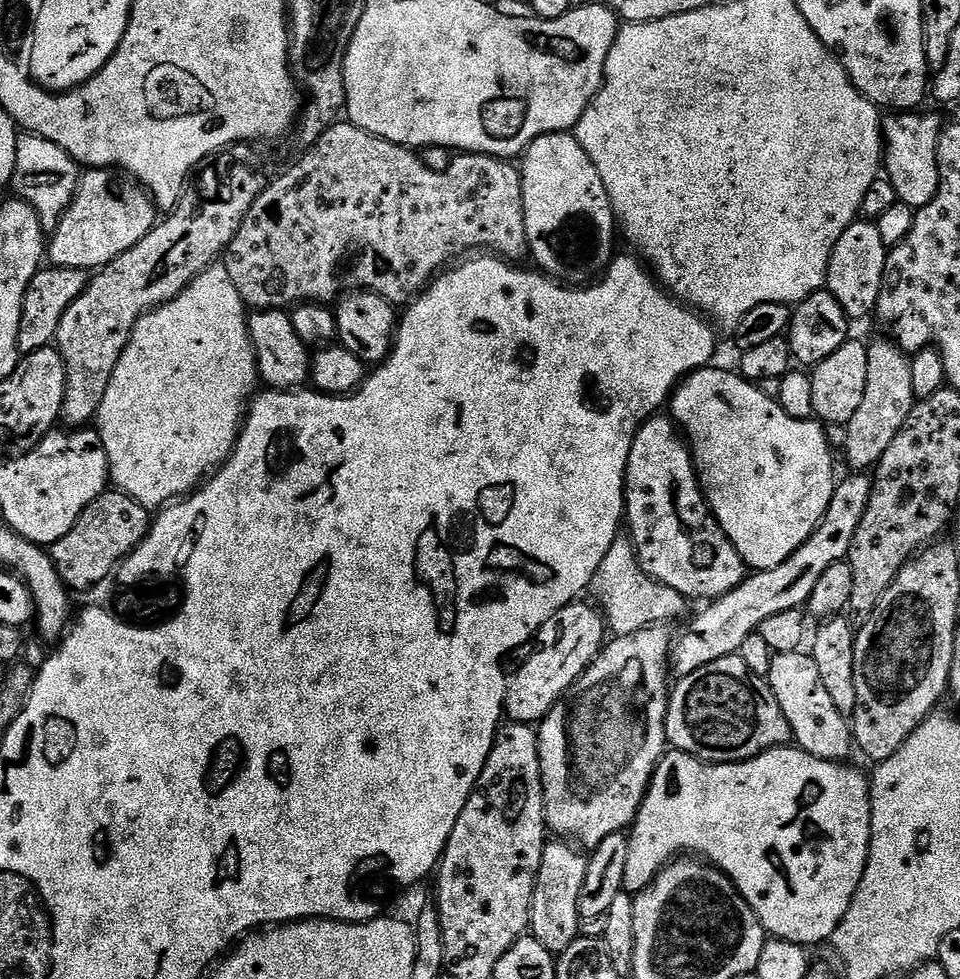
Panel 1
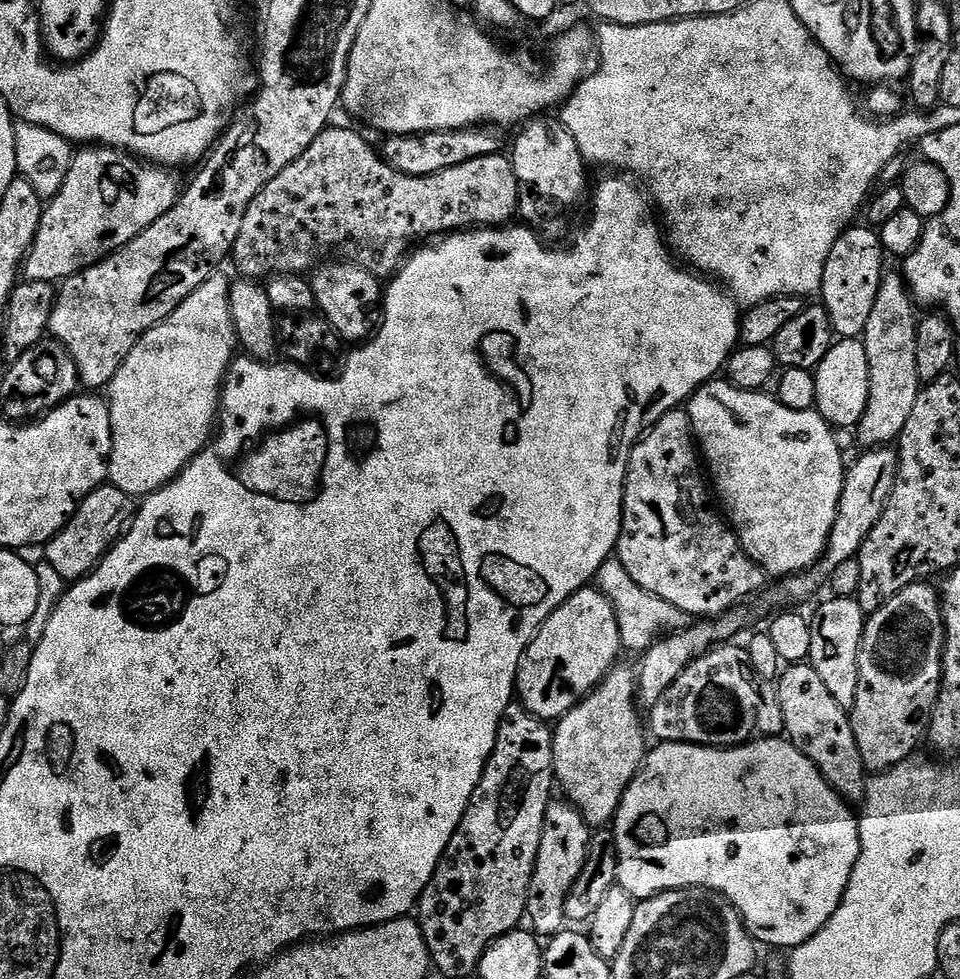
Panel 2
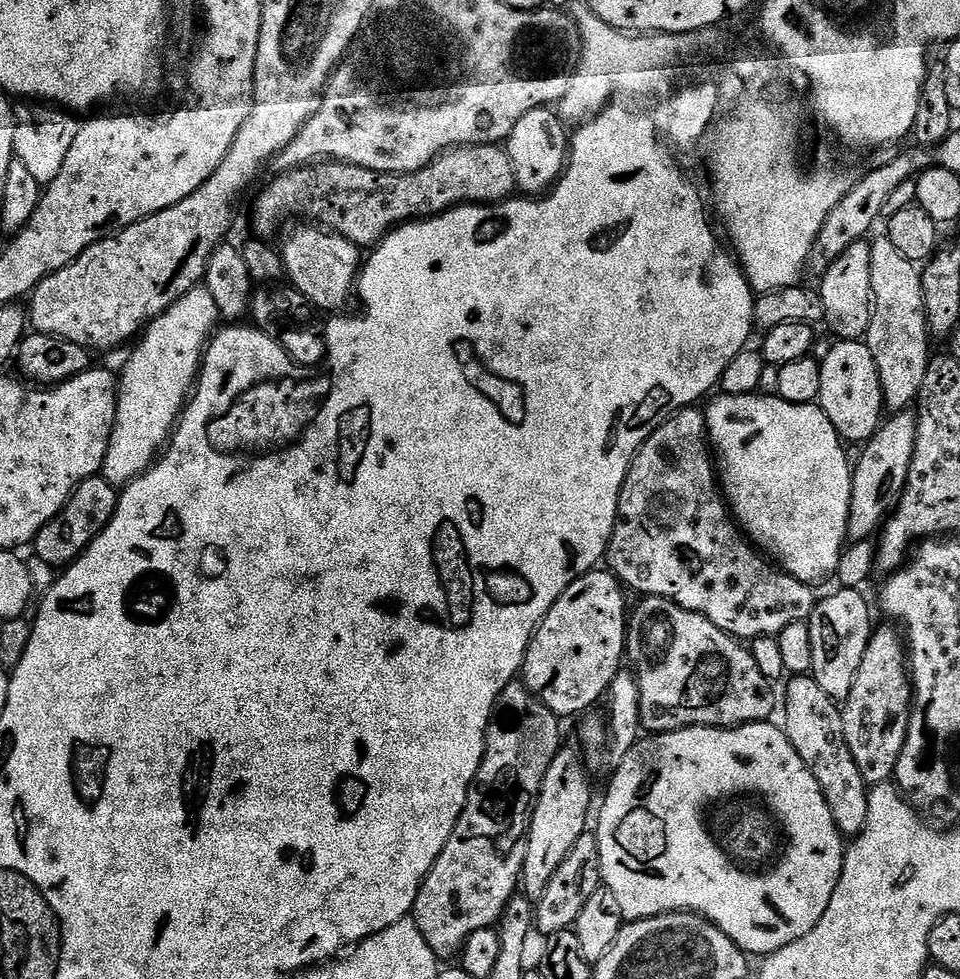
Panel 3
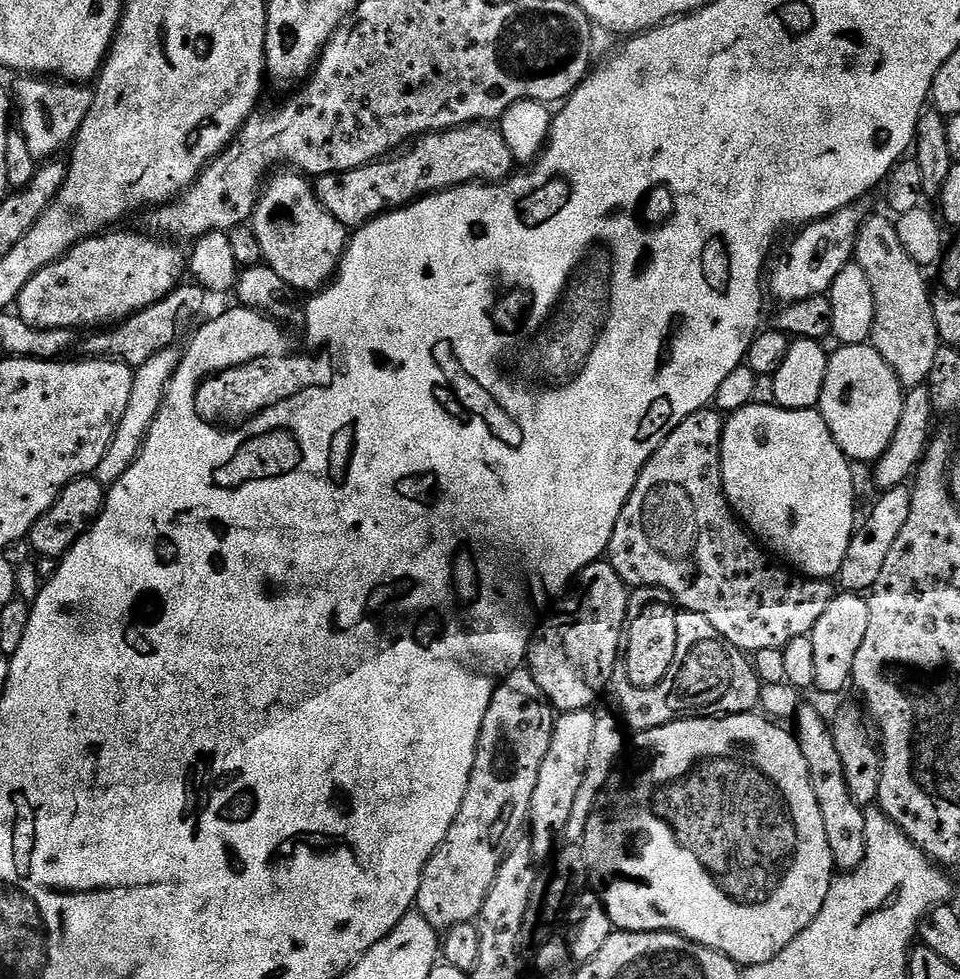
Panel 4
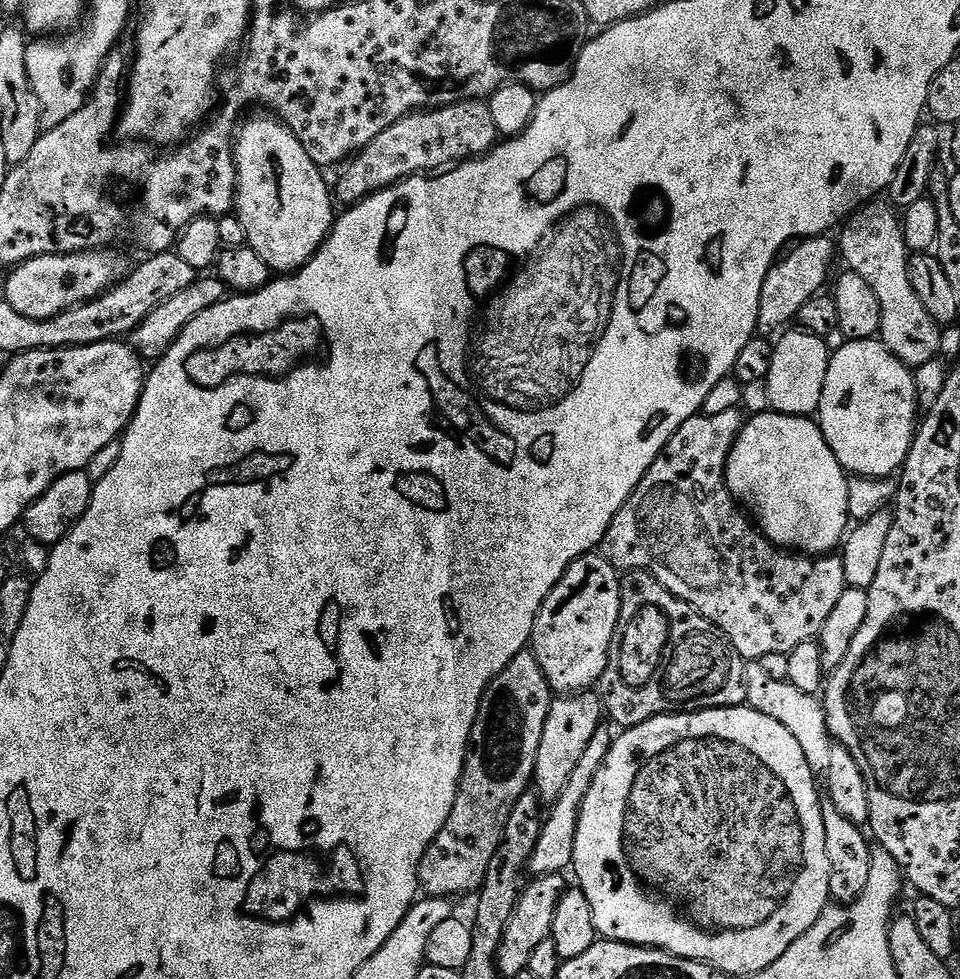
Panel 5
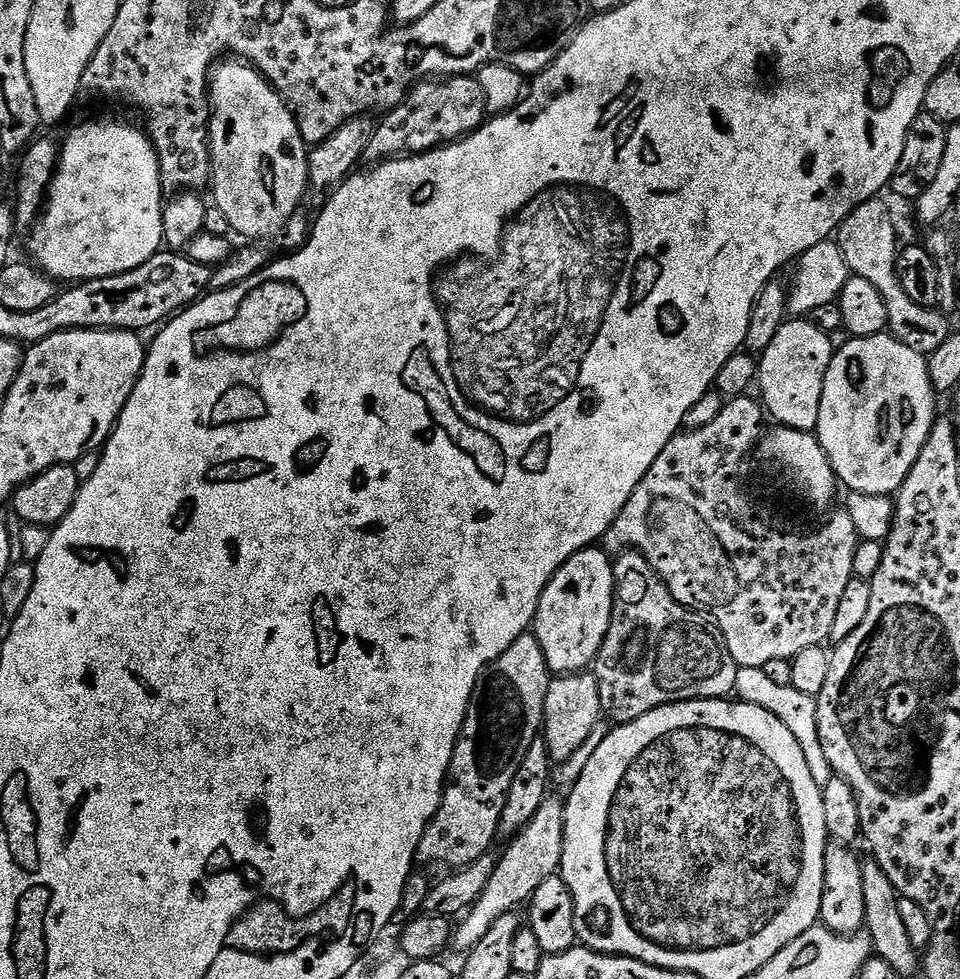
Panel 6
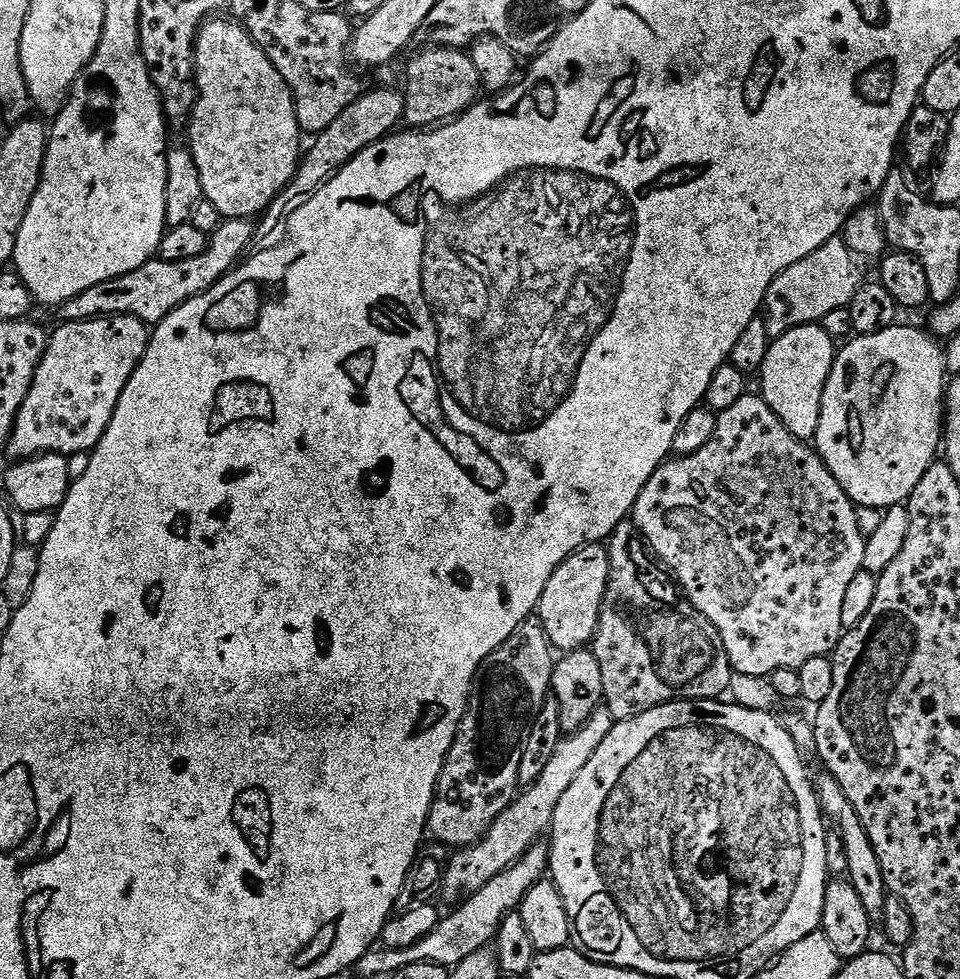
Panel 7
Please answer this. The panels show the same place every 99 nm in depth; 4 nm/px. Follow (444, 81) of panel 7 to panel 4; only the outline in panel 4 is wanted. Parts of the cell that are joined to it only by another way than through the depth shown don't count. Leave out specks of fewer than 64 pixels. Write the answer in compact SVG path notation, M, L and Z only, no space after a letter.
M477 122L448 128L445 132L428 132L411 141L407 150L397 151L374 164L364 164L349 172L331 172L325 176L317 176L314 180L314 191L318 202L337 222L349 230L355 230L380 213L402 208L413 200L419 200L421 196L429 196L431 192L445 192L447 188L457 188L473 182L499 182L508 179L513 170L510 146L506 146L506 138L502 138L499 127L488 122Z

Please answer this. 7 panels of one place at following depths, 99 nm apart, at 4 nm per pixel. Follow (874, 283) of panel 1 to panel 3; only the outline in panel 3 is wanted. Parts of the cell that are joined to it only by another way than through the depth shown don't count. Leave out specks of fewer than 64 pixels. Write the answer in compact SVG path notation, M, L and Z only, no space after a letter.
M867 239L856 240L826 270L818 280L818 291L824 307L824 324L836 335L837 341L863 341L872 317L872 287L870 286L870 250Z

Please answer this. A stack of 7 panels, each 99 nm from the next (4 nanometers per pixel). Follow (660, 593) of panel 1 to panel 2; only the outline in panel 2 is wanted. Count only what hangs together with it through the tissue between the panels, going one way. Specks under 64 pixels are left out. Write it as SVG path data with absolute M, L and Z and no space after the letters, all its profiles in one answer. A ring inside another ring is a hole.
M610 558L602 567L595 578L595 585L614 608L618 621L620 645L625 650L645 651L655 643L660 633L671 634L686 629L692 623L688 612L678 610L676 606L642 590L640 586L626 572L620 560ZM662 630L660 633L658 633Z

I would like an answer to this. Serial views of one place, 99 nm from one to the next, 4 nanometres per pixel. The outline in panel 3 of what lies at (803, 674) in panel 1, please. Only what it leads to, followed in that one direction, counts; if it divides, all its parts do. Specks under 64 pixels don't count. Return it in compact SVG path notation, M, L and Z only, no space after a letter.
M811 675L792 676L787 684L788 689L784 692L784 721L782 721L784 732L788 735L794 750L798 750L798 758L802 758L810 774L814 774L826 798L826 806L830 806L830 814L834 814L834 822L841 836L845 838L860 836L866 826L869 789L864 783L862 774L858 774L858 762L854 762L850 746L846 746L844 713L841 705L831 700L826 690L822 690L822 686L818 686L818 682L812 679Z

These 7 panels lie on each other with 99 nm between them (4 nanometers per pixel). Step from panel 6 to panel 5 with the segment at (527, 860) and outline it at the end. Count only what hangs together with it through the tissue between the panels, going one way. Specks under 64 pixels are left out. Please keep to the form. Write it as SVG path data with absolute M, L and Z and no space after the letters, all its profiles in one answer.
M602 726L594 734L594 738L590 738L590 746L586 746L586 754L582 754L574 774L570 774L570 782L566 782L566 790L562 790L562 794L558 794L558 798L547 809L542 834L538 834L538 844L534 846L534 854L528 863L529 873L533 877L564 874L572 868L574 838L578 834L578 818L582 810L582 802L586 802L586 794L590 794L590 786L594 786L594 778L602 762L606 762L606 754L610 754L610 746L614 739L614 732L611 730L613 731L611 727Z

